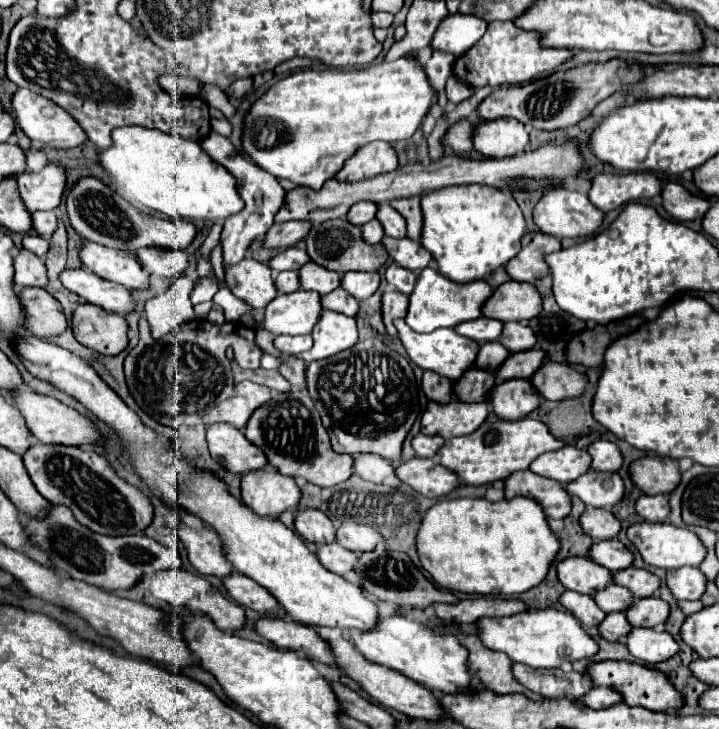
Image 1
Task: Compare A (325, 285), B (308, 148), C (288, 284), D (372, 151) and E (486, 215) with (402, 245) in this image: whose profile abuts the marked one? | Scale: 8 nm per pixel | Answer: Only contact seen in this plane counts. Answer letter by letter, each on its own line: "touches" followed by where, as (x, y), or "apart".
A: apart
B: apart
C: apart
D: apart
E: touches (426, 249)

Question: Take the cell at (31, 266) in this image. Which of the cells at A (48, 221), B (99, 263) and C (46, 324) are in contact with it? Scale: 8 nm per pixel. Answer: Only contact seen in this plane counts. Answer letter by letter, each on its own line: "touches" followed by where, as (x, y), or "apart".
A: apart
B: apart
C: touches (31, 286)

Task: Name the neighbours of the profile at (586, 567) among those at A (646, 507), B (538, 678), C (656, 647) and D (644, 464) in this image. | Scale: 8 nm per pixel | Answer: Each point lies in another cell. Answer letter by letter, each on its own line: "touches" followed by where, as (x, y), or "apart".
A: apart
B: apart
C: apart
D: apart

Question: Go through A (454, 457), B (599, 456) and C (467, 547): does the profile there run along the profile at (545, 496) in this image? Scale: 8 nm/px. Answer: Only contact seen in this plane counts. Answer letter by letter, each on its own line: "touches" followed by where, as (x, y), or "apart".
A: touches (515, 471)
B: apart
C: touches (531, 499)

